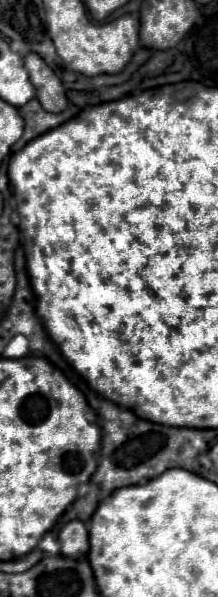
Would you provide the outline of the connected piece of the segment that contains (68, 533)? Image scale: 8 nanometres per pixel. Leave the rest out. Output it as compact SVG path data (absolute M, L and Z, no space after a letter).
M72 520L68 522L62 530L60 530L60 546L62 546L62 554L64 556L78 556L78 554L86 554L88 552L88 530L84 526L84 522L80 520Z

